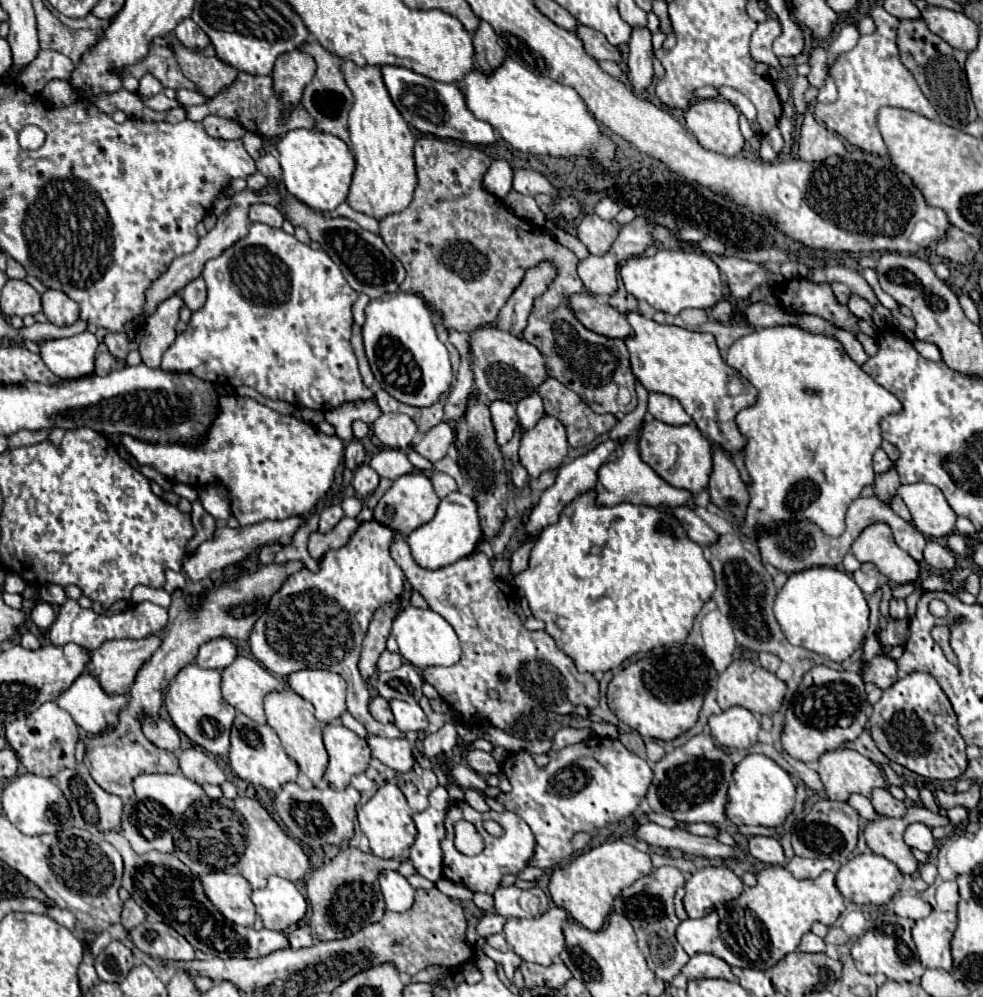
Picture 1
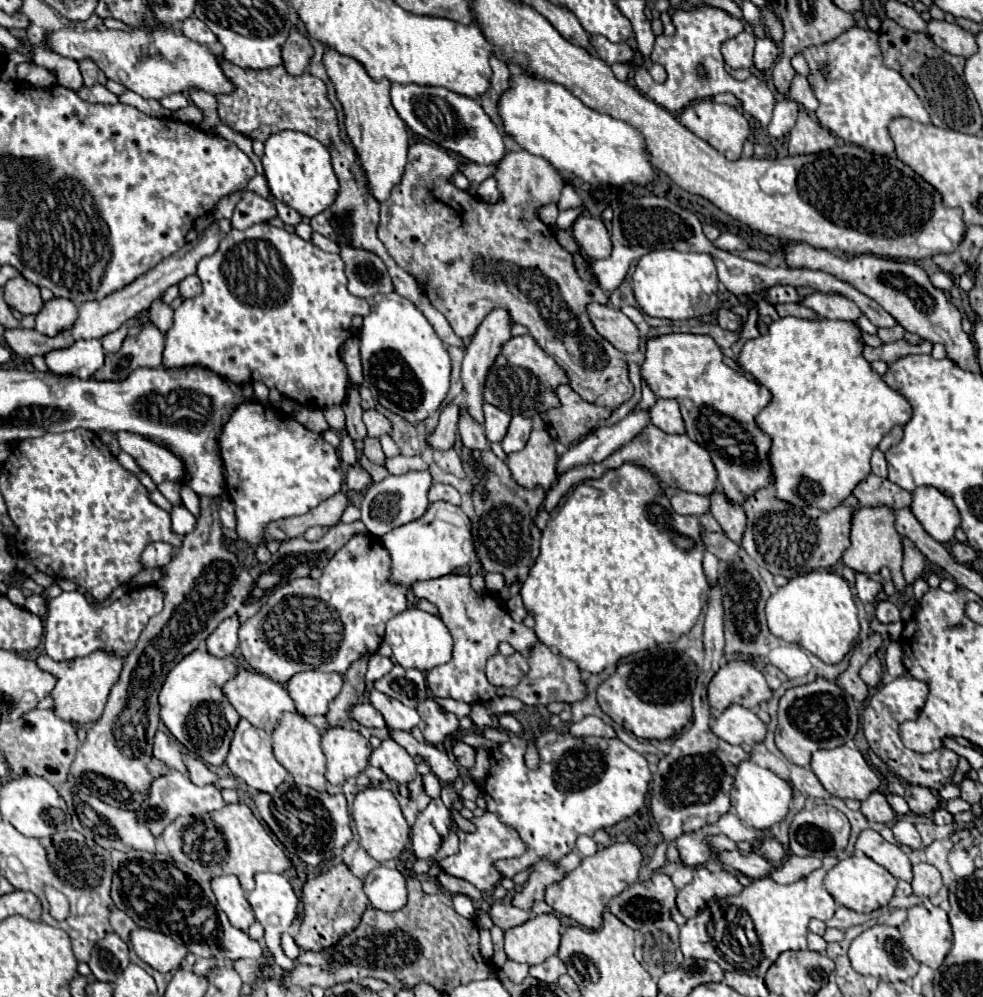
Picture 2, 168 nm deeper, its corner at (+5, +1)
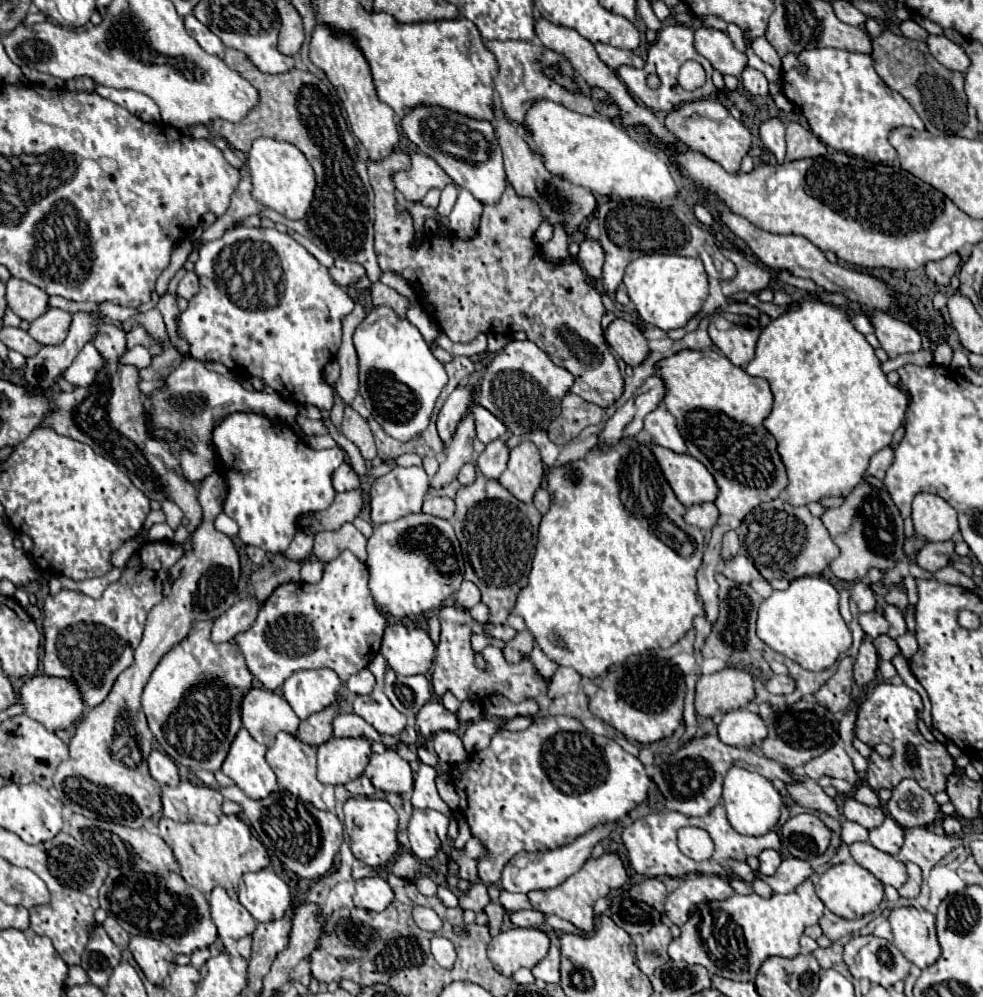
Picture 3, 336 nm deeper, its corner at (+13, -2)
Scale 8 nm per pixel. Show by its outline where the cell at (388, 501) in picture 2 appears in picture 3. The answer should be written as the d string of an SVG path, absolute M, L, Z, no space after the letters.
M394 467L370 487L370 517L374 525L420 513L430 479L422 467Z

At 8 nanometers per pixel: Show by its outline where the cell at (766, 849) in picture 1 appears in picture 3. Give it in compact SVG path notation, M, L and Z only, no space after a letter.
M768 849L768 851L762 851L760 853L760 871L764 873L764 875L772 875L774 871L776 871L776 867L780 865L780 853L778 851L772 851L772 849Z

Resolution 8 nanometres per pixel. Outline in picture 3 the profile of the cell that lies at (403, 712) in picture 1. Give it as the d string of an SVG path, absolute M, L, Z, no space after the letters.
M372 659L368 669L376 675L376 687L368 695L358 695L354 699L354 713L366 719L378 733L382 735L400 735L406 727L406 717L390 703L390 699L382 691L382 675L384 675L386 659Z

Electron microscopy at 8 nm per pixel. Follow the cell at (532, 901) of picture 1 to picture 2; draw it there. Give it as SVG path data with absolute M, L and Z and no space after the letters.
M540 860L534 866L534 874L528 876L528 882L524 884L524 890L520 890L518 894L514 894L512 904L520 906L520 908L528 908L532 906L534 900L542 900L544 898L544 890L550 884L560 882L566 876L566 870L562 870L556 862L552 860Z

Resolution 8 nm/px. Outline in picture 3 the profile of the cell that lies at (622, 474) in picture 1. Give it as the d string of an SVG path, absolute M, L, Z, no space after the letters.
M700 503L700 505L686 507L684 521L702 529L702 531L706 531L706 529L714 527L716 517L718 517L718 509L716 509L714 503Z

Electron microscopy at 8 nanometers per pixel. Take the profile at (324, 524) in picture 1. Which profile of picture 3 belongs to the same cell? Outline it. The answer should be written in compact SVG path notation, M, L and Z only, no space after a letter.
M300 529L294 537L294 541L290 543L290 547L284 551L284 555L288 559L306 559L312 551L312 543L314 543L314 533L308 529Z

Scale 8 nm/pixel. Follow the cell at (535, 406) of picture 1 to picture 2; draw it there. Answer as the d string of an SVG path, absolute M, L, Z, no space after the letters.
M522 416L512 418L510 428L508 428L508 432L506 432L504 440L502 440L502 450L506 454L522 450L526 446L526 442L528 442L530 430L532 430L532 420L530 418L522 418Z

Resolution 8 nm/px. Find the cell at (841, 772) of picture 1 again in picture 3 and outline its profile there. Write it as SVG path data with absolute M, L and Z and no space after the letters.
M834 745L824 755L808 761L804 765L804 773L814 781L818 781L822 775L838 777L838 779L844 779L844 781L852 783L852 787L856 787L858 781L860 781L858 773L852 767L852 761L846 755L846 751L842 749L842 745Z

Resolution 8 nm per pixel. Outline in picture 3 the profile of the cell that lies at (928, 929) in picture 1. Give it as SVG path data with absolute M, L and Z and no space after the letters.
M898 907L890 913L894 945L902 955L920 969L930 967L940 957L942 949L936 937L934 915L916 907Z

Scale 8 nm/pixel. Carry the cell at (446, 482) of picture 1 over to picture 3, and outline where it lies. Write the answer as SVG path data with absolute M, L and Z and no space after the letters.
M426 495L422 511L428 513L428 515L452 519L452 515L454 515L454 501L450 497L432 497L432 495Z

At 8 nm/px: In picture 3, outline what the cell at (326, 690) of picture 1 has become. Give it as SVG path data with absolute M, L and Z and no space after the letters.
M308 669L308 671L292 673L282 687L282 695L300 719L308 719L312 713L318 713L326 709L330 703L334 703L340 689L342 689L342 681L332 669Z

